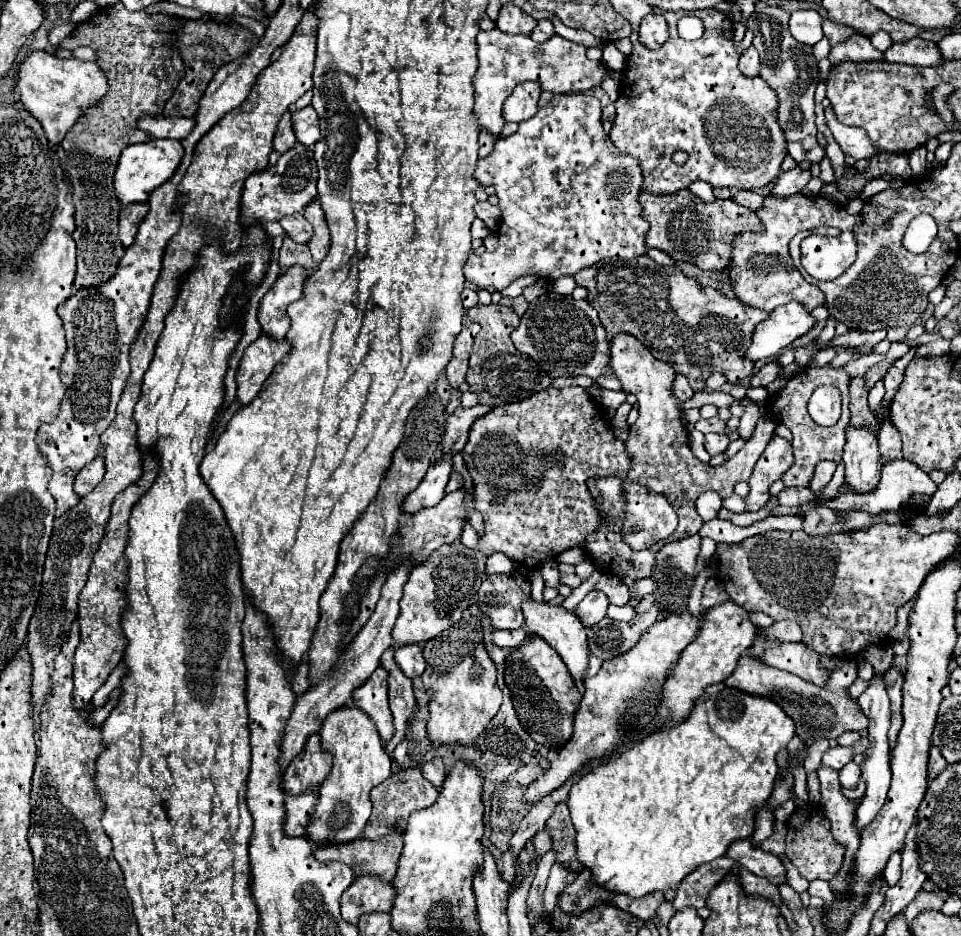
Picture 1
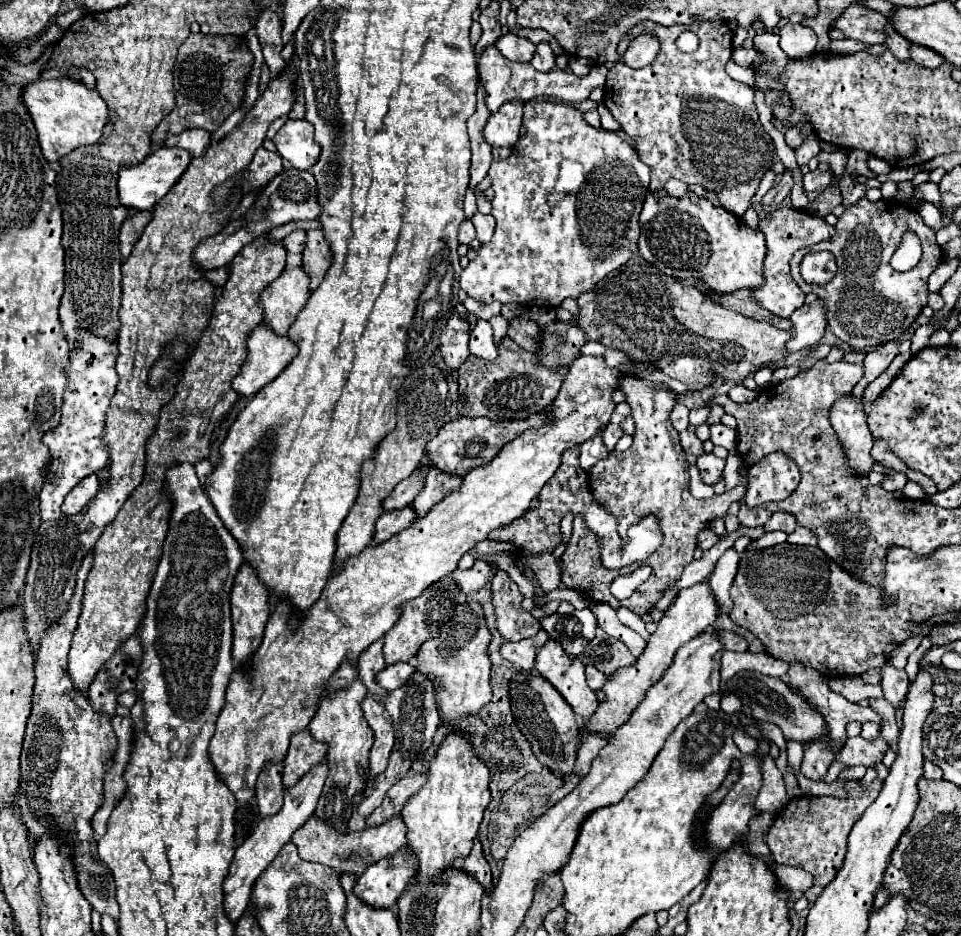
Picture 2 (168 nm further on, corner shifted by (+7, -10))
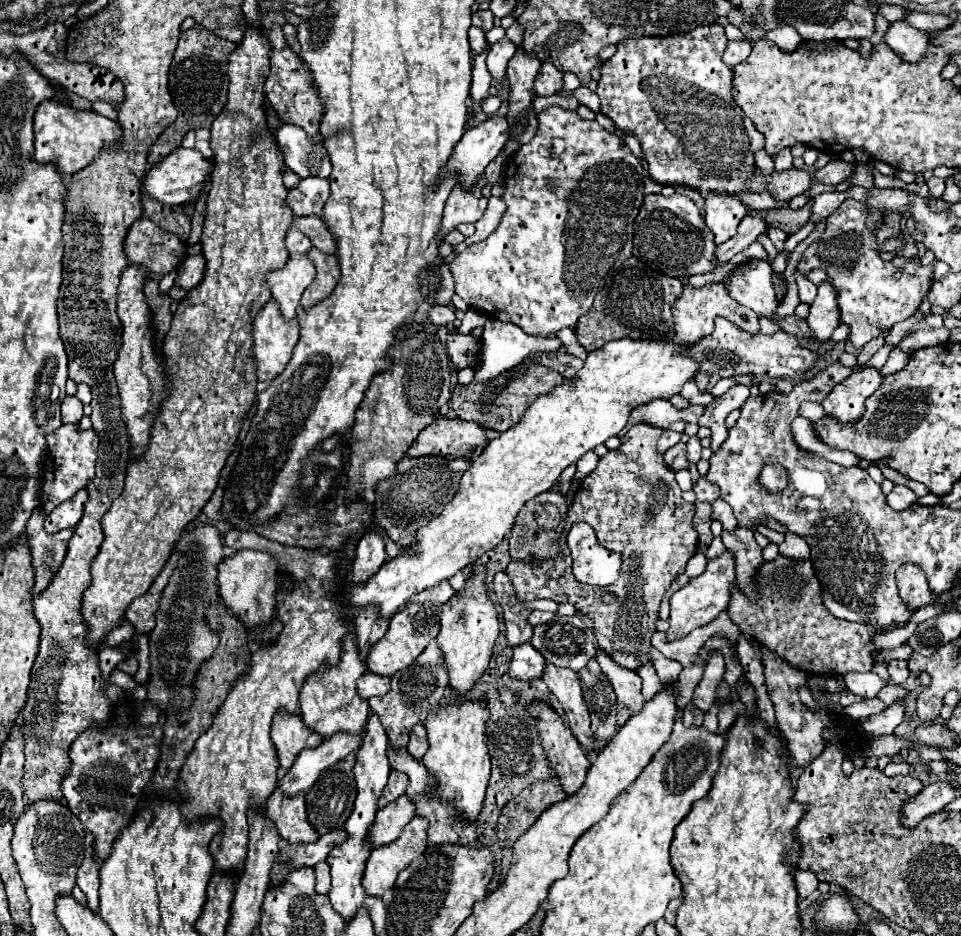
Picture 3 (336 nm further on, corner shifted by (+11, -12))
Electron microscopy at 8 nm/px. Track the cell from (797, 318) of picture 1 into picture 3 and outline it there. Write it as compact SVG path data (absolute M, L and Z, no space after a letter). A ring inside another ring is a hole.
M823 282L815 302L811 304L807 326L813 332L813 340L827 342L839 324L841 322L837 320L837 296L833 296L833 284Z

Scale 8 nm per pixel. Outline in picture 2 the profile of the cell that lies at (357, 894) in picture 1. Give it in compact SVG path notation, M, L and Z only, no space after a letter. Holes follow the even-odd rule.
M397 850L393 858L383 858L369 866L359 878L353 892L373 908L391 908L397 896L405 890L409 880L415 876L417 858L409 850Z

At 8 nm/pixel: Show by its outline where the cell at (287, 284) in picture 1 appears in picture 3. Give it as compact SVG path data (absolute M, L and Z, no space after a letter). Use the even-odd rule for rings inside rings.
M307 256L289 260L285 268L273 270L267 276L271 298L279 304L279 312L285 320L293 320L303 290L313 282L315 266Z

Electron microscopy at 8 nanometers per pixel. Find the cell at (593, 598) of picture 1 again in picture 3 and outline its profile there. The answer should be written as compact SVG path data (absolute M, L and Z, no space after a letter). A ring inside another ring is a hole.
M577 614L535 626L531 644L543 654L545 662L575 672L585 668L595 656L595 634L593 630L585 630L585 624L581 624Z

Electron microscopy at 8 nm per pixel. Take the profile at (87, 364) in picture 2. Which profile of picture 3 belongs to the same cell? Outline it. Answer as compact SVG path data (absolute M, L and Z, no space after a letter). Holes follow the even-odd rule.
M63 424L57 432L47 434L47 480L45 482L45 498L43 498L43 512L51 514L61 502L69 500L77 490L81 490L89 478L95 476L95 462L97 462L97 448L99 448L99 434L95 428L81 430L79 424Z

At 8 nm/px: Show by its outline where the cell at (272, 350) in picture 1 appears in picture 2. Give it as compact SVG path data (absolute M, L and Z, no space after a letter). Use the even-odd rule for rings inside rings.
M261 322L257 328L253 328L253 332L247 338L247 360L241 366L239 374L233 378L233 388L239 392L239 396L247 398L251 394L257 394L265 384L269 384L271 380L275 380L285 366L297 356L297 344L287 336L279 336L273 330L269 330L269 326L265 326L265 322Z

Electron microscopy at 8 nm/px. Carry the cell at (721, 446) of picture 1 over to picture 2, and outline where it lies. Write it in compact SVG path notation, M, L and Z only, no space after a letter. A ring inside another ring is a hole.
M703 454L697 458L697 468L701 474L703 484L717 484L723 478L723 468L725 468L725 460L717 458L715 454Z

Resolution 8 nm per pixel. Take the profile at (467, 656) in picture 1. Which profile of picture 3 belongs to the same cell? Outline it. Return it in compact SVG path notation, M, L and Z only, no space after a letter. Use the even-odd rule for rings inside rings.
M479 566L475 574L467 580L465 590L455 594L447 604L441 606L441 630L437 636L437 644L443 652L445 670L449 674L449 686L457 698L463 698L483 676L491 660L495 638L499 636L497 612L491 598L487 596L483 578L483 568Z

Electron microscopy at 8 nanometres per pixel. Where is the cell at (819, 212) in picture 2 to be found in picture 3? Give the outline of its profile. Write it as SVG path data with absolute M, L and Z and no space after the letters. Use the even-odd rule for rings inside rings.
M809 198L809 202L805 204L805 208L801 210L791 210L791 208L773 208L767 212L767 224L781 228L783 232L795 234L801 226L805 226L811 218L811 208L813 208L813 200Z

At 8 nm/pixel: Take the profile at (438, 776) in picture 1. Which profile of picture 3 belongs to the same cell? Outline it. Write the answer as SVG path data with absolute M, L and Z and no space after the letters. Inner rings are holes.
M417 724L417 728L413 728L413 736L411 736L409 744L407 744L407 752L415 760L421 760L427 750L429 750L429 740L427 740L425 728L423 728L423 724Z

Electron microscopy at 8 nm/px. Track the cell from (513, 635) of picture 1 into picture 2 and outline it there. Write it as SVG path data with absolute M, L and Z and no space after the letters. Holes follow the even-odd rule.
M541 628L534 638L525 638L519 642L505 642L501 646L503 658L519 666L521 670L531 672L535 668L535 656L537 649L543 646L549 639L549 635Z

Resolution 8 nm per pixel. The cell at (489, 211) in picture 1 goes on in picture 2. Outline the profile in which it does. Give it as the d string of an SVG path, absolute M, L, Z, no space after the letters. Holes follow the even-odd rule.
M475 214L473 218L471 218L471 222L475 224L475 228L477 228L477 240L479 242L489 242L491 240L491 236L493 236L493 232L495 232L495 218L489 214L489 216L483 216L483 214Z

